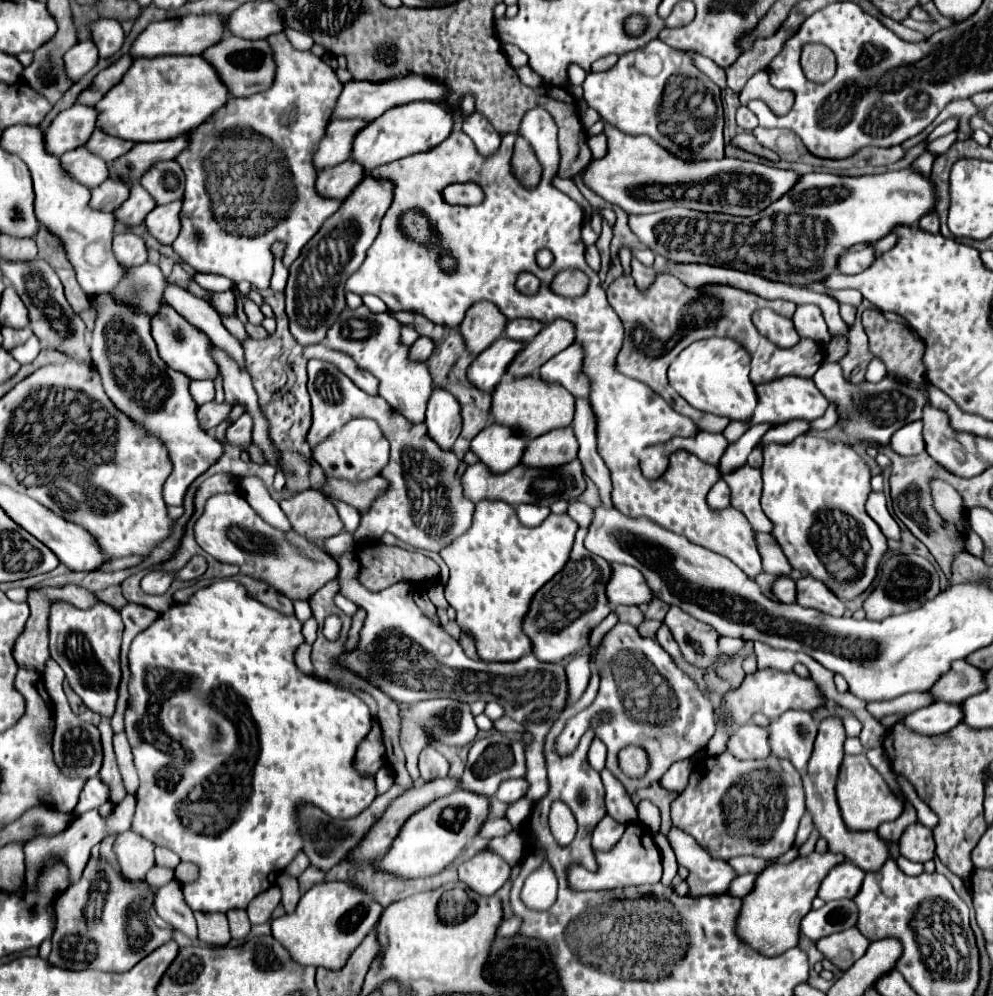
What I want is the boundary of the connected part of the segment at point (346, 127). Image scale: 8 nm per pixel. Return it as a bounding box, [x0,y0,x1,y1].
[313,120,367,170]

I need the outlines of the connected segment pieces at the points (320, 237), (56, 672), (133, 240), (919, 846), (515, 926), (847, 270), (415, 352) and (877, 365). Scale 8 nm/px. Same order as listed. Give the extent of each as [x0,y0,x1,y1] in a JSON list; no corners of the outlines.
[[285,174,393,346],[43,658,71,712],[113,232,147,268],[899,822,935,862],[497,918,519,938],[837,246,875,274],[409,338,433,362],[865,358,887,382]]

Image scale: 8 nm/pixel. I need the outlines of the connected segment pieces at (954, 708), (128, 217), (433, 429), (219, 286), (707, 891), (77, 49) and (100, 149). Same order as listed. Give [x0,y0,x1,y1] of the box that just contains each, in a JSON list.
[[899,702,961,736],[113,184,155,226],[427,388,461,450],[193,272,233,292],[667,826,735,896],[63,40,99,82],[83,128,135,162]]

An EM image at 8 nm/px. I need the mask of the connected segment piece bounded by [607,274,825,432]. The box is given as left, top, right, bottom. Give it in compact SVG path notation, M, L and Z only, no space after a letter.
M657 274L655 282L645 292L639 292L635 288L631 276L619 276L609 284L607 300L625 326L625 342L617 358L619 372L647 384L661 398L665 398L665 402L673 410L691 418L699 430L723 432L731 420L695 410L667 384L669 364L691 342L711 336L729 336L737 340L751 354L749 378L753 384L763 384L789 374L811 378L811 374L815 374L815 370L821 366L825 358L823 346L811 338L801 338L793 348L779 348L773 342L769 342L765 336L761 336L759 330L755 328L751 314L761 308L771 308L773 312L791 318L797 310L797 304L789 300L765 300L757 294L737 290L731 286L703 286L699 290L693 290L671 274Z

